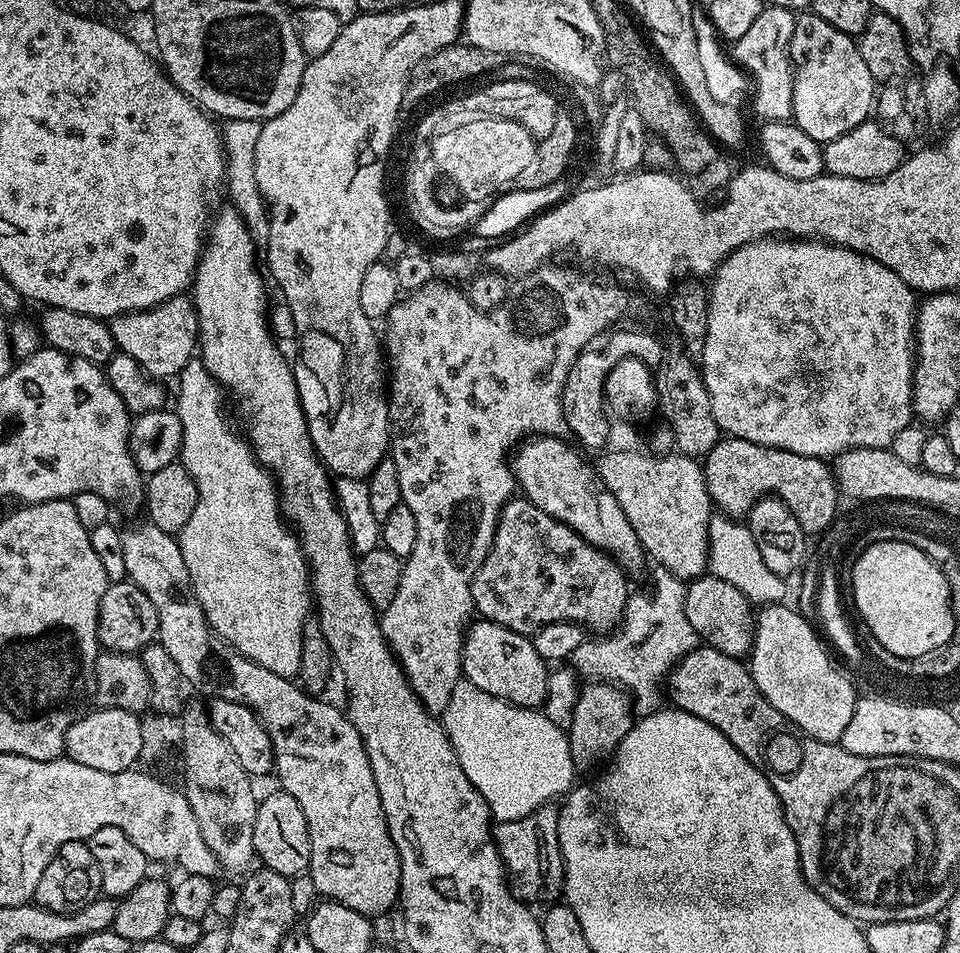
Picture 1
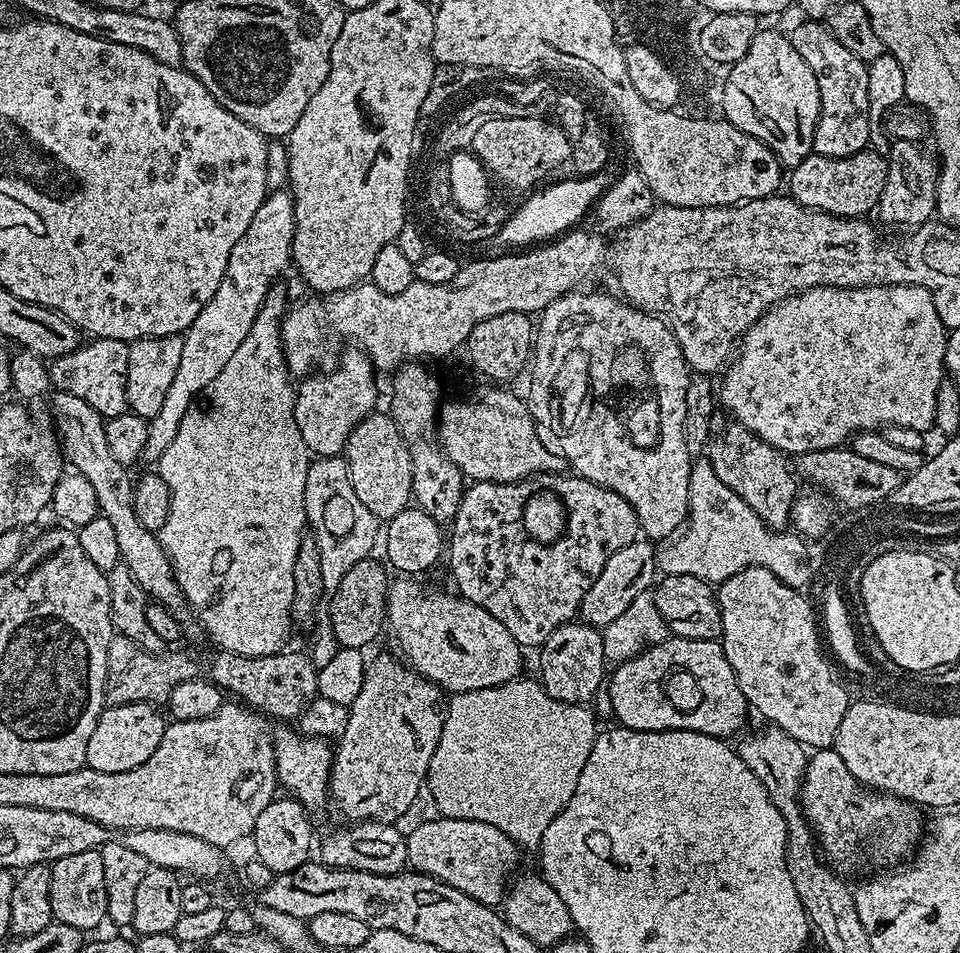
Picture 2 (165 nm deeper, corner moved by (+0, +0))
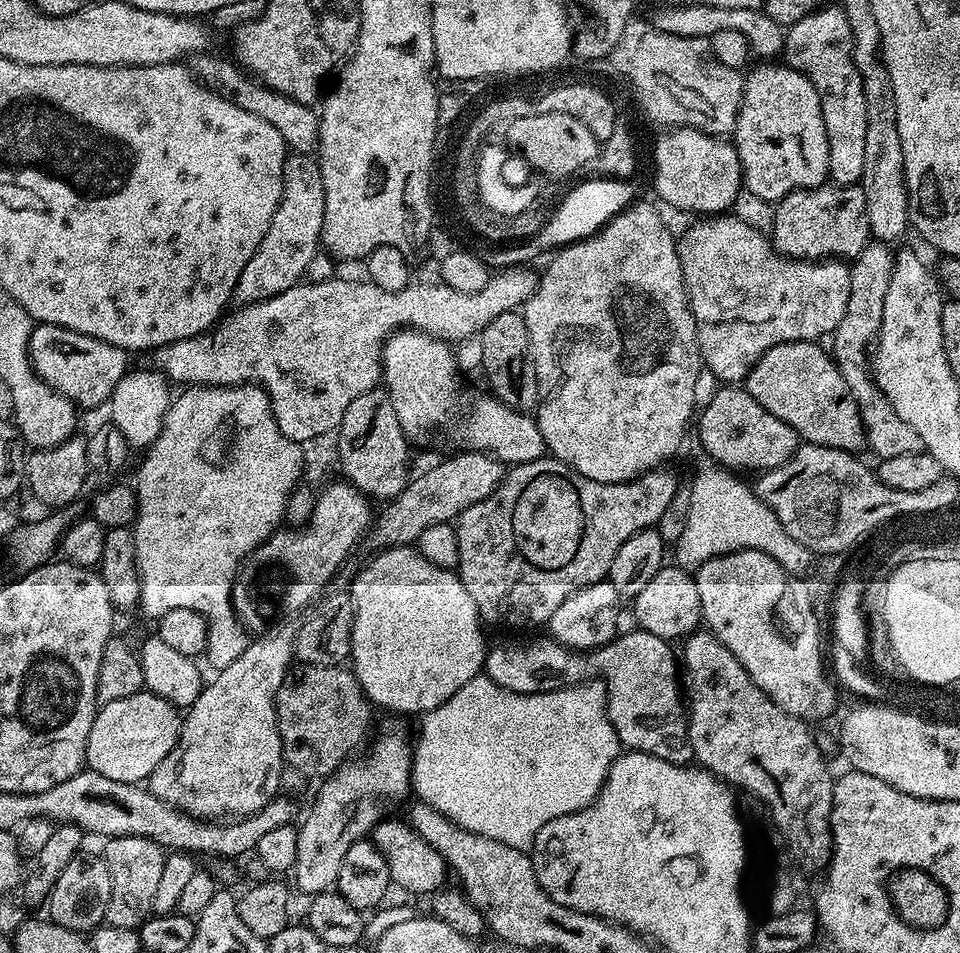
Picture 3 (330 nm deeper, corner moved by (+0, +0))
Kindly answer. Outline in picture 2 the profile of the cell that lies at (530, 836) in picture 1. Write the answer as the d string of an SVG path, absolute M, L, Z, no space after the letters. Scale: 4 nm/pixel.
M440 816L436 820L424 820L416 824L406 836L407 867L413 872L424 872L427 876L454 886L470 894L480 904L500 906L510 887L516 868L518 845L496 826L477 820L463 820Z

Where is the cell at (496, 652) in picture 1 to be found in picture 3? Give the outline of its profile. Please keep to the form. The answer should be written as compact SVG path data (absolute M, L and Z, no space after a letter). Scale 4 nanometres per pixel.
M415 547L385 548L377 551L375 555L376 557L352 580L352 593L350 593L352 602L351 671L355 672L362 690L377 709L389 708L392 712L417 712L417 714L432 712L438 706L442 706L442 702L446 702L446 698L458 694L458 690L462 690L462 686L466 686L466 682L470 682L470 678L481 675L484 667L486 643L484 644L483 630L485 631L485 629L482 627L478 610L474 606L474 598L470 598L470 593L466 591L466 586L462 586L459 575L455 571L434 566L434 562L430 562Z

